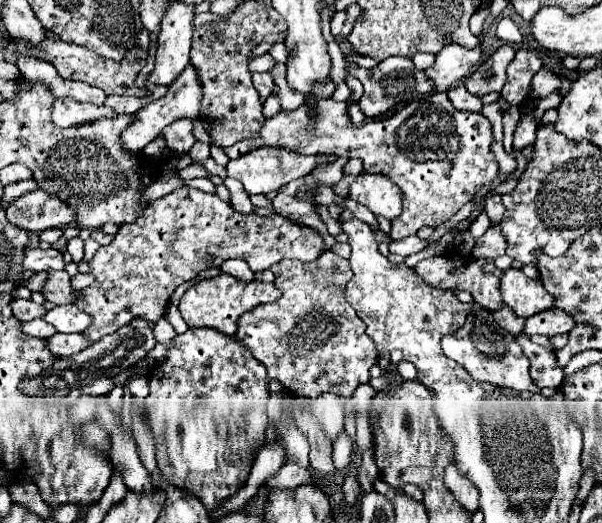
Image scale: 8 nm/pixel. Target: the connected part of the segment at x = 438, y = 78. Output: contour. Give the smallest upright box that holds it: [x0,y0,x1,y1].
[424,43,480,91]

